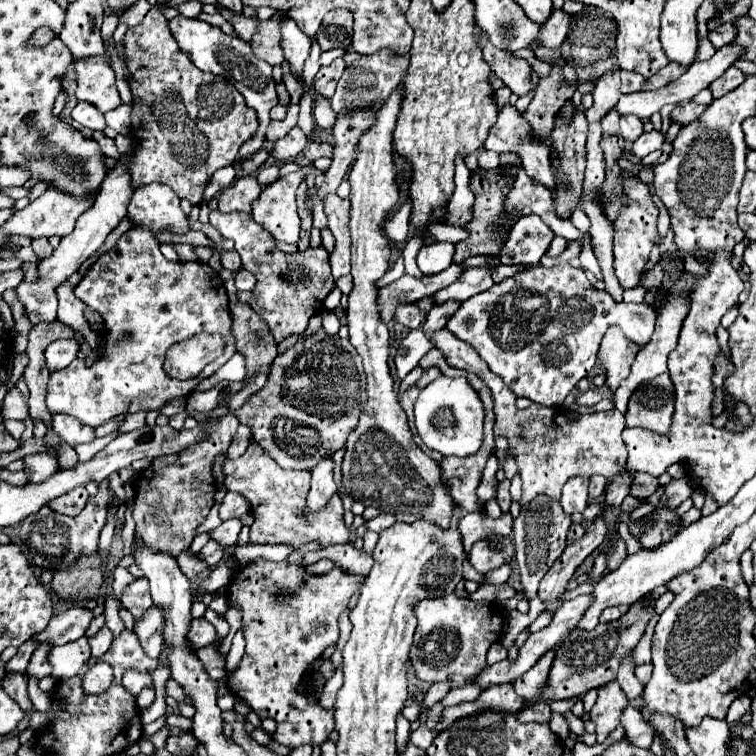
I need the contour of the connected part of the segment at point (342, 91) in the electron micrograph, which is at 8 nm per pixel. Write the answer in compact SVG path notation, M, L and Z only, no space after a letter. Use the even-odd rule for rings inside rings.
M385 49L381 53L373 53L363 57L363 61L357 61L357 65L353 65L353 69L345 69L335 95L331 97L331 105L337 111L337 125L333 129L335 135L335 155L333 155L333 163L329 167L329 171L325 173L325 183L319 187L317 197L323 201L327 195L335 193L339 183L345 179L351 163L355 161L355 147L357 141L361 137L361 133L365 129L369 129L369 125L373 125L373 111L377 111L377 105L381 105L381 101L385 101L385 97L401 83L403 73L407 71L409 59L407 57L397 57L393 53L385 53Z

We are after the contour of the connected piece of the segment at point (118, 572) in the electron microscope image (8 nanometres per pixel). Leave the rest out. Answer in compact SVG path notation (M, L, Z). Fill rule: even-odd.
M117 565L115 571L113 571L113 591L115 591L115 597L121 599L121 597L123 597L123 591L125 591L133 581L135 581L135 577L133 577L125 567Z

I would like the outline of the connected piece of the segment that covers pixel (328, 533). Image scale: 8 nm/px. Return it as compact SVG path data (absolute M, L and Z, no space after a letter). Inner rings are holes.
M251 443L249 449L235 461L223 461L225 487L227 491L239 491L249 503L255 517L249 533L249 543L255 545L291 545L299 549L305 543L317 541L321 549L329 545L347 545L349 529L343 521L343 503L335 493L321 513L309 513L305 507L305 497L309 491L309 471L291 471L279 467L257 443Z

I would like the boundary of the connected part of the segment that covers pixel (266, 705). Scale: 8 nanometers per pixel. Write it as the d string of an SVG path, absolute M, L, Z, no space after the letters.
M257 559L247 567L237 567L235 577L227 587L231 603L239 603L243 609L243 631L245 631L245 655L239 667L227 677L227 685L235 697L245 701L261 719L271 717L277 721L273 739L289 749L299 745L321 745L333 731L333 709L323 709L317 701L309 701L309 695L297 693L297 685L305 679L307 665L321 657L321 653L335 645L339 639L339 615L347 609L351 595L361 589L365 577L331 569L325 575L311 575L303 565L289 565L287 561L265 561Z

